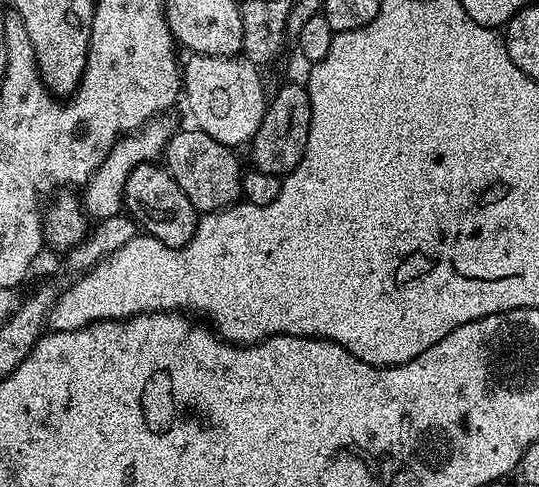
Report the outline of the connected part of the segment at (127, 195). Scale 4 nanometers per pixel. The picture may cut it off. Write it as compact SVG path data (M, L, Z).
M161 164L137 165L124 183L122 199L125 212L133 217L141 228L143 225L153 240L173 249L179 249L189 243L198 226L198 210L188 199L188 195L180 191L176 179L172 179L172 175L167 173Z

